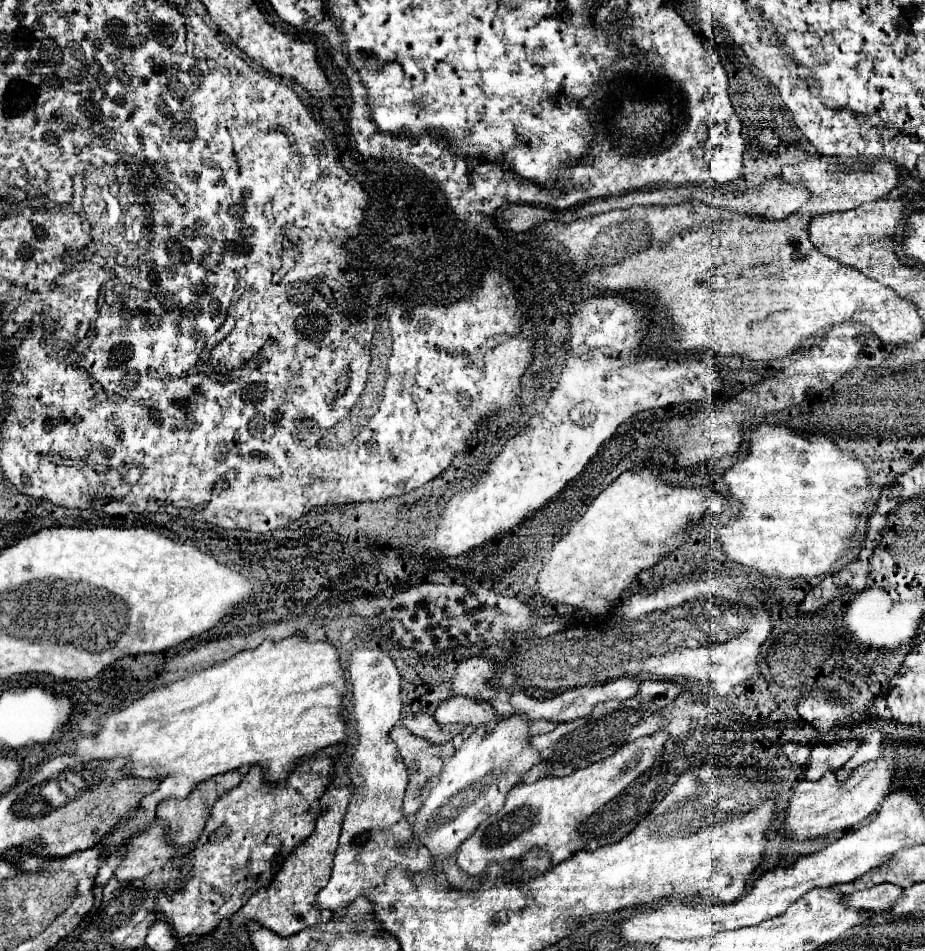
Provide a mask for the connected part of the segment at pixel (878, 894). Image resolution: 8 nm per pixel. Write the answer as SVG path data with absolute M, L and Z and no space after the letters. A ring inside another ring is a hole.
M880 884L880 886L872 886L868 890L846 896L846 904L848 906L854 904L856 908L868 908L874 912L888 912L900 898L900 892L902 890L894 884Z

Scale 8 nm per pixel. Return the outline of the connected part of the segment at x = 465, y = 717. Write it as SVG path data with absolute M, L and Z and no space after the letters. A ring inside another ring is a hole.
M450 696L446 698L436 714L434 714L438 724L450 724L450 722L458 722L470 728L488 724L488 726L496 726L496 714L492 710L492 706L484 700L476 700L476 698L466 698L466 696Z

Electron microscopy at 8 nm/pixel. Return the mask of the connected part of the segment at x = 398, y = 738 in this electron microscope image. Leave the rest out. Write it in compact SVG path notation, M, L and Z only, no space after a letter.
M394 726L390 732L390 738L398 746L398 752L406 766L412 766L412 762L418 764L416 774L410 774L410 786L404 798L404 814L408 816L418 812L424 800L422 792L428 788L434 776L440 776L444 762L454 756L454 744L452 742L432 744L420 736L414 736L404 726Z

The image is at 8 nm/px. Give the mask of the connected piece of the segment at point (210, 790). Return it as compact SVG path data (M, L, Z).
M232 770L226 772L222 776L214 776L212 780L206 780L204 784L198 784L186 798L178 800L178 798L170 798L164 800L157 808L157 818L166 820L168 824L168 838L172 844L176 846L188 846L194 844L200 838L200 832L204 832L204 820L208 820L208 812L212 810L212 804L228 790L236 788L236 784L240 784L240 780L244 778L242 770Z

